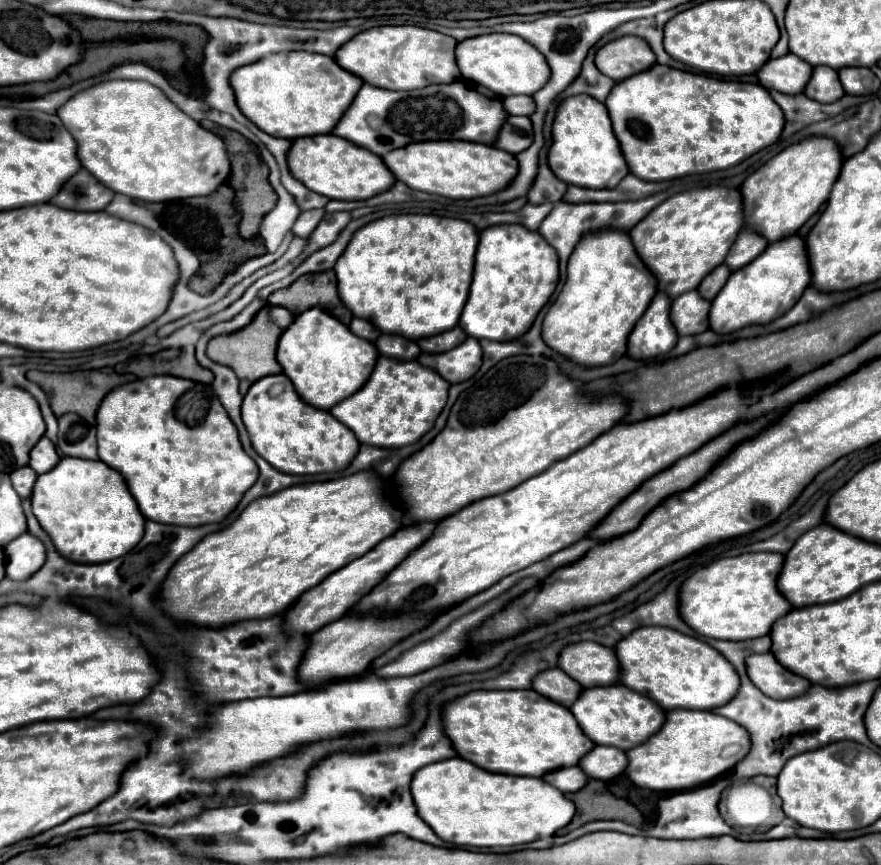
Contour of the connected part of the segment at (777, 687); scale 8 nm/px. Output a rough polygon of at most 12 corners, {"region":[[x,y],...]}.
{"region":[[770,652],[750,654],[746,672],[762,694],[794,698],[810,688]]}

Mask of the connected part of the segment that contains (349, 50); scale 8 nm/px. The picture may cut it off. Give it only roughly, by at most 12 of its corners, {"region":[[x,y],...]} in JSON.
{"region":[[378,26],[334,54],[390,90],[458,80],[456,40]]}

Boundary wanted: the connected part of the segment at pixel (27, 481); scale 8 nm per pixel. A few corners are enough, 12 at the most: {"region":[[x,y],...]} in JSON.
{"region":[[30,466],[10,474],[20,498],[30,498],[38,474]]}

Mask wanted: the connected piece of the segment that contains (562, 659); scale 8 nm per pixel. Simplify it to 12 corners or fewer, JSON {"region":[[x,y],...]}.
{"region":[[596,642],[564,646],[558,668],[582,688],[614,684],[614,650]]}

